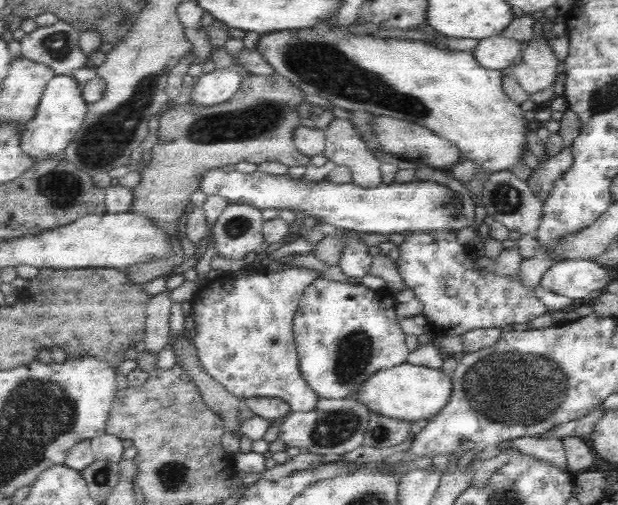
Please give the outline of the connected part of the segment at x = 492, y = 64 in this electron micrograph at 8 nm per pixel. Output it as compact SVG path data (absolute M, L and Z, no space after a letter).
M503 35L480 40L473 50L473 57L485 70L501 71L515 65L523 44Z

